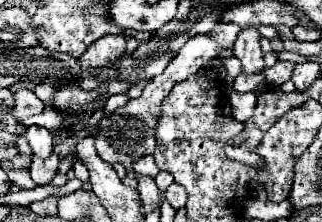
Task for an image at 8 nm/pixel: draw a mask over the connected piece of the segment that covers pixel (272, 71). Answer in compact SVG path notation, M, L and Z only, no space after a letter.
M279 62L271 68L265 68L263 74L265 74L265 80L271 84L271 86L281 86L283 82L291 80L291 72L293 72L295 64L293 62Z

